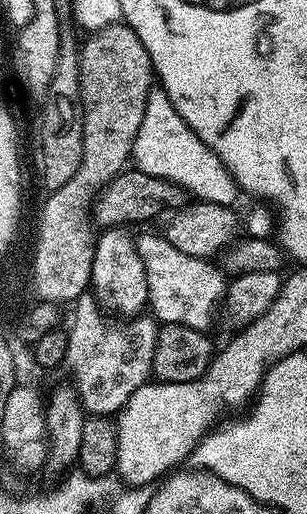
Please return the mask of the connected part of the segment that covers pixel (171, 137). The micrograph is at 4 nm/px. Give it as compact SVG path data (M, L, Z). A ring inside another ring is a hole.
M161 86L151 87L148 93L148 105L144 105L144 121L140 121L140 133L136 133L134 142L134 153L132 163L135 168L148 177L163 179L175 189L181 189L187 196L203 203L215 203L225 207L237 204L240 188L234 182L228 169L216 157L196 133L176 113L176 105L168 97L168 93L162 90ZM190 194L190 195L189 195Z

